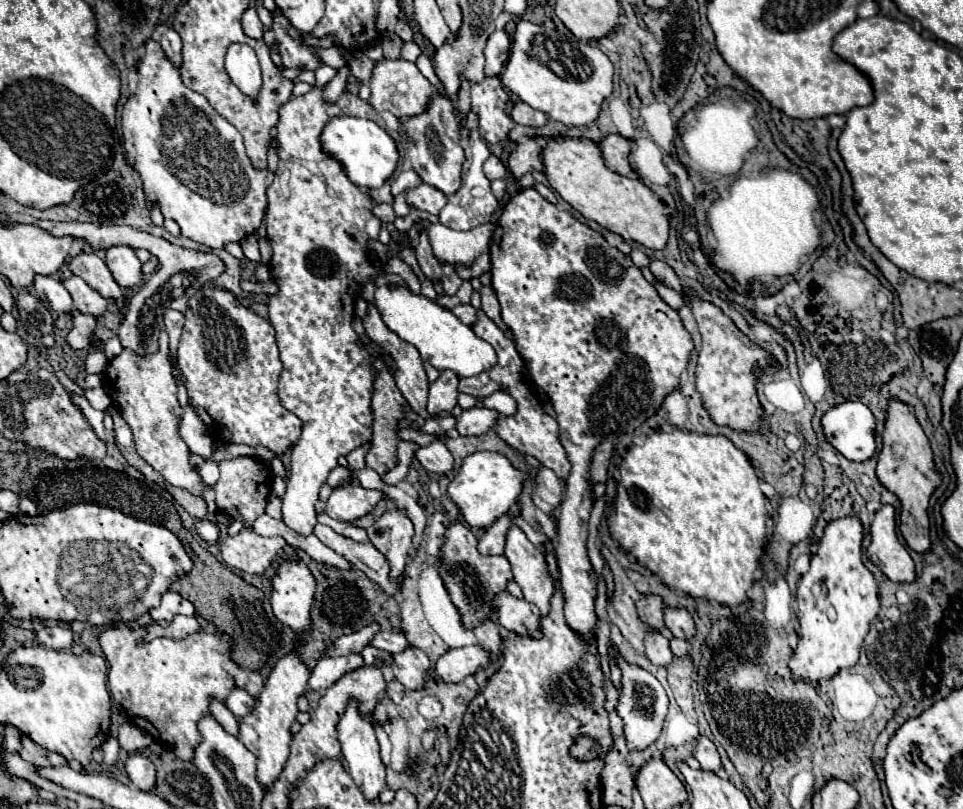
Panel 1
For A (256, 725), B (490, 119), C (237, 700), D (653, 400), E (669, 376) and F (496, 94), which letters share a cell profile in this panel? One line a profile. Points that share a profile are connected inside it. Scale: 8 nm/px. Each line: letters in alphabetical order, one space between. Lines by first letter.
A
B F
C
D E

